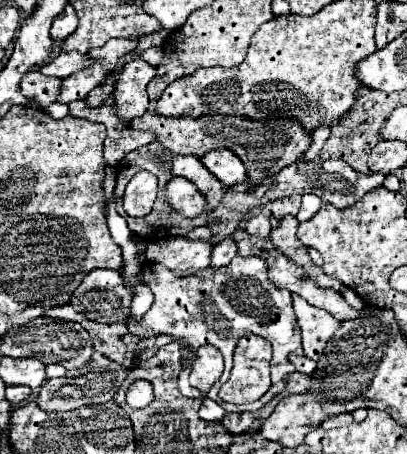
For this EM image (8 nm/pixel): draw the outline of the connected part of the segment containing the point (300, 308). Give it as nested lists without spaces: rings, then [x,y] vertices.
[[[294,295],[292,301],[294,301],[294,313],[296,313],[300,329],[302,329],[304,355],[310,359],[320,359],[328,339],[342,325],[342,321],[334,319],[328,311],[310,305],[308,301],[304,301],[298,295]]]

